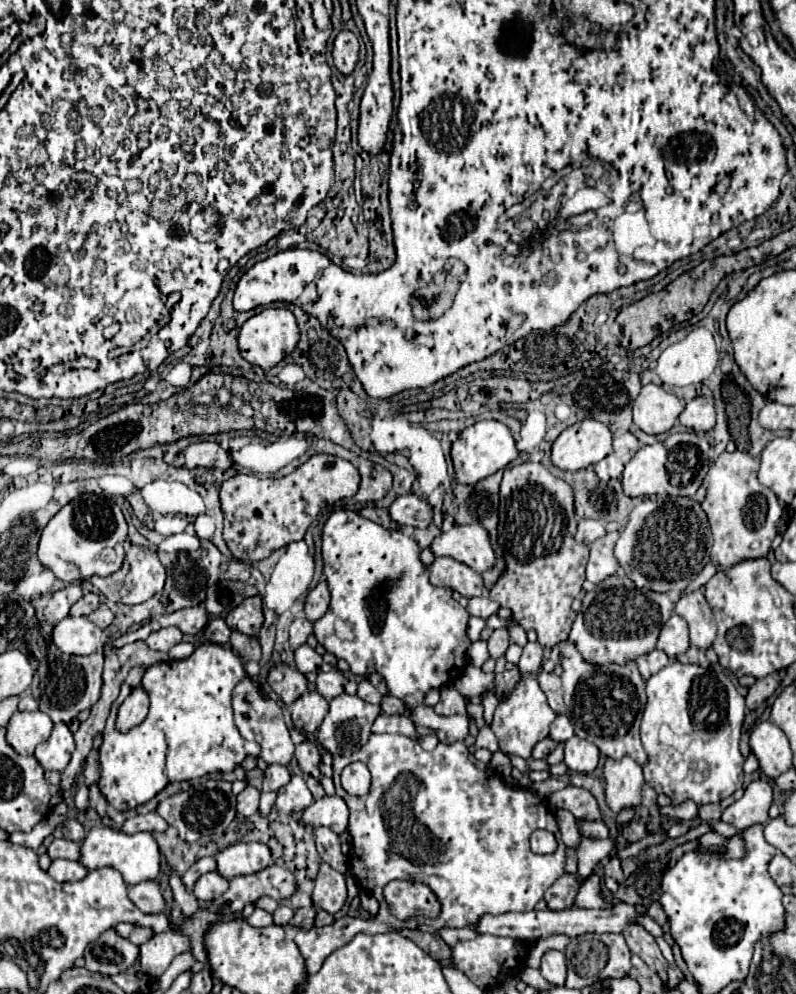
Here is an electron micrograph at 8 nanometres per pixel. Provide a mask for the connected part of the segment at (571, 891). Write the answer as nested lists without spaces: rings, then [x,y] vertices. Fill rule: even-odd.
[[[562,874],[562,876],[546,890],[544,900],[548,902],[548,908],[550,908],[550,910],[564,910],[564,908],[570,908],[570,906],[572,906],[574,896],[576,896],[576,892],[578,892],[576,880],[578,880],[576,874]]]

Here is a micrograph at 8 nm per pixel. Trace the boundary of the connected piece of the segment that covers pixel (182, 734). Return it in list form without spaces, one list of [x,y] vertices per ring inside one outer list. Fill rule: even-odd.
[[[202,644],[194,650],[194,654],[186,660],[168,660],[162,664],[154,664],[146,670],[142,678],[142,688],[146,690],[150,698],[150,710],[142,724],[132,728],[128,734],[122,734],[114,728],[118,706],[128,698],[132,692],[128,684],[122,684],[120,696],[114,700],[106,728],[102,732],[104,742],[100,746],[100,782],[98,788],[104,794],[104,798],[120,812],[132,810],[148,800],[152,800],[160,790],[164,790],[170,782],[182,782],[202,776],[202,724],[206,724],[206,774],[212,772],[232,772],[238,768],[246,756],[260,756],[260,746],[256,742],[248,742],[240,736],[240,732],[234,726],[232,720],[232,706],[230,706],[230,694],[234,686],[246,676],[242,660],[228,648],[222,648],[220,644]],[[160,740],[166,742],[166,752],[160,748]]]

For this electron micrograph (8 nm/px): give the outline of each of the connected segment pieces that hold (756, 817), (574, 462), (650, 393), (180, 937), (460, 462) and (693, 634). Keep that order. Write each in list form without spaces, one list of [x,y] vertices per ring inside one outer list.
[[[754,780],[746,786],[744,796],[722,812],[722,822],[728,822],[736,832],[744,832],[754,824],[766,824],[772,802],[772,784],[768,780]]]
[[[582,420],[568,426],[552,444],[552,464],[560,470],[578,472],[610,454],[612,434],[606,424]]]
[[[646,384],[634,400],[634,424],[646,434],[664,434],[674,426],[682,410],[684,402],[680,398],[662,386]]]
[[[180,930],[158,934],[140,946],[140,970],[158,978],[172,962],[174,956],[190,950],[190,940]]]
[[[480,420],[472,426],[464,428],[458,440],[452,444],[452,464],[456,472],[456,480],[462,484],[476,484],[478,480],[506,468],[518,456],[514,438],[506,424],[498,420]]]
[[[700,590],[682,596],[676,602],[676,614],[688,622],[690,642],[696,648],[706,650],[712,646],[712,642],[716,638],[716,622],[714,622],[714,614]]]

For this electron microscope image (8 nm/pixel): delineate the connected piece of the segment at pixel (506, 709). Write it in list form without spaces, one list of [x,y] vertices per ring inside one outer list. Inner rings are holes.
[[[524,676],[520,678],[516,690],[510,696],[500,700],[496,714],[494,714],[494,722],[492,722],[492,732],[496,734],[500,750],[504,754],[516,754],[522,758],[530,758],[532,748],[548,736],[548,728],[554,722],[554,718],[556,718],[556,712],[548,706],[546,694],[542,692],[538,680],[534,676]]]

